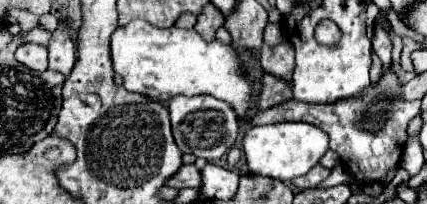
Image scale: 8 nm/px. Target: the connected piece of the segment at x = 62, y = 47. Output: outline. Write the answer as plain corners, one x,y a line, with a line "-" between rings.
59,26
55,30
47,50
49,50
49,68
55,72
61,72
63,76
69,76
77,58
75,58
75,46
69,38
67,26

